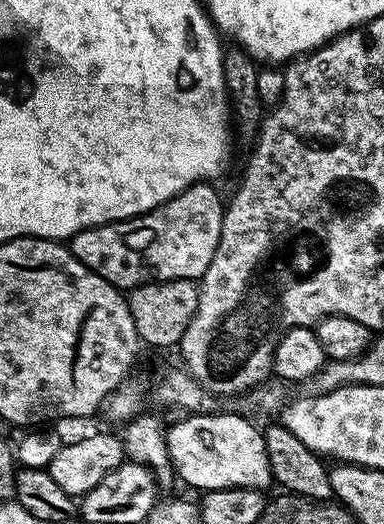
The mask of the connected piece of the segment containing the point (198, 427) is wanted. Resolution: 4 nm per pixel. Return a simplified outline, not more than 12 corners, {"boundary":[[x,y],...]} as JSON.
{"boundary":[[234,412],[166,428],[171,469],[201,490],[271,487],[266,438]]}

